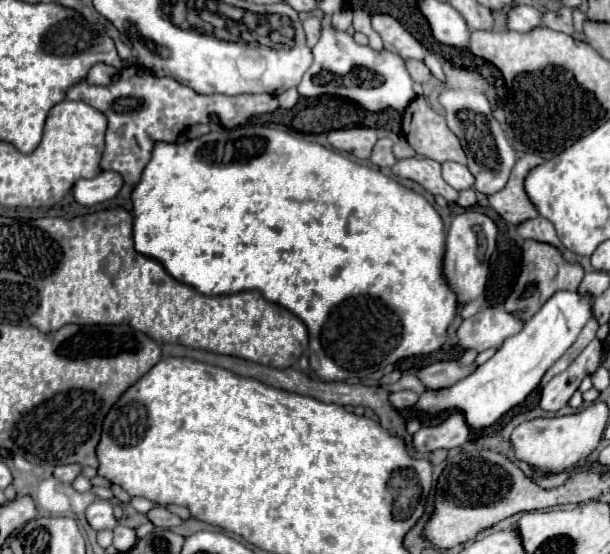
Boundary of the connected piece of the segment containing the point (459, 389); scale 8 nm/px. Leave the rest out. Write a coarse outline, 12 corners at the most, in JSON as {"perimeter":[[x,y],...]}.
{"perimeter":[[554,293],[494,357],[414,409],[484,429],[520,405],[592,317]]}

